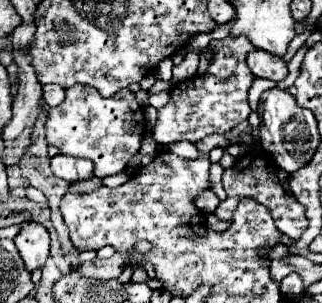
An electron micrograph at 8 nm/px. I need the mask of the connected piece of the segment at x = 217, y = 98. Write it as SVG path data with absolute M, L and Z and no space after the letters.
M231 34L223 40L211 42L209 48L213 52L209 70L199 78L191 78L191 84L179 84L172 91L167 106L159 110L159 120L157 120L157 126L153 128L155 142L161 142L161 144L171 144L179 140L199 142L207 134L213 134L213 132L223 134L229 128L249 118L251 108L247 102L247 94L255 76L251 74L245 58L251 50L255 50L255 46L251 46L249 38L243 38L243 36L235 38Z

